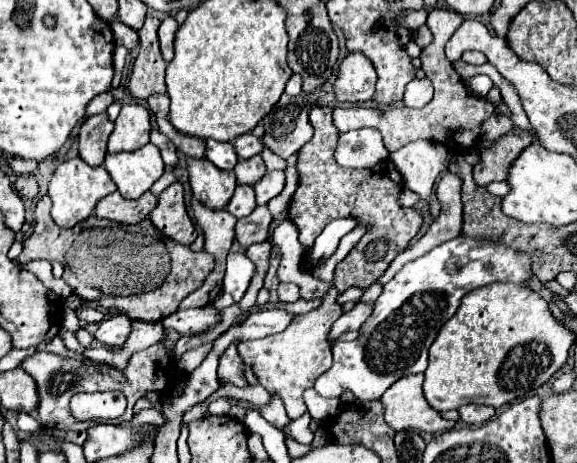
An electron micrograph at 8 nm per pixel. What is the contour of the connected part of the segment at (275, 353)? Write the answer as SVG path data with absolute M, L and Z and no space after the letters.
M330 287L328 293L322 297L322 305L318 309L304 315L294 315L290 327L286 327L282 333L238 343L238 353L244 359L244 365L248 357L256 381L266 387L270 395L278 395L282 399L290 419L296 419L306 411L302 393L314 385L318 375L326 373L332 367L332 351L326 337L332 323L344 313L342 305L336 301L338 295L338 289Z

